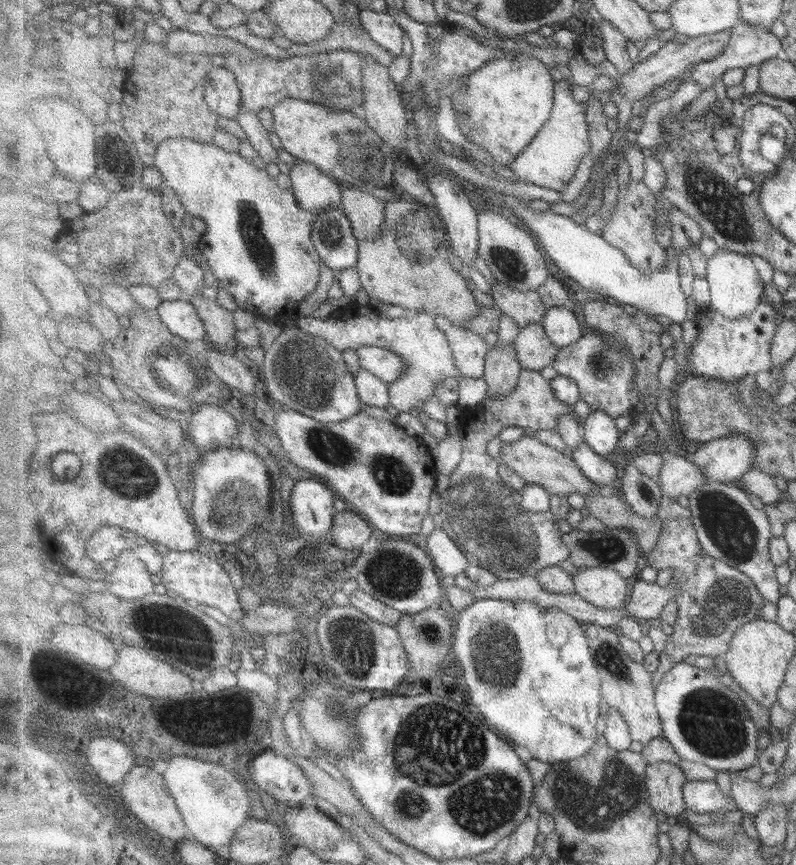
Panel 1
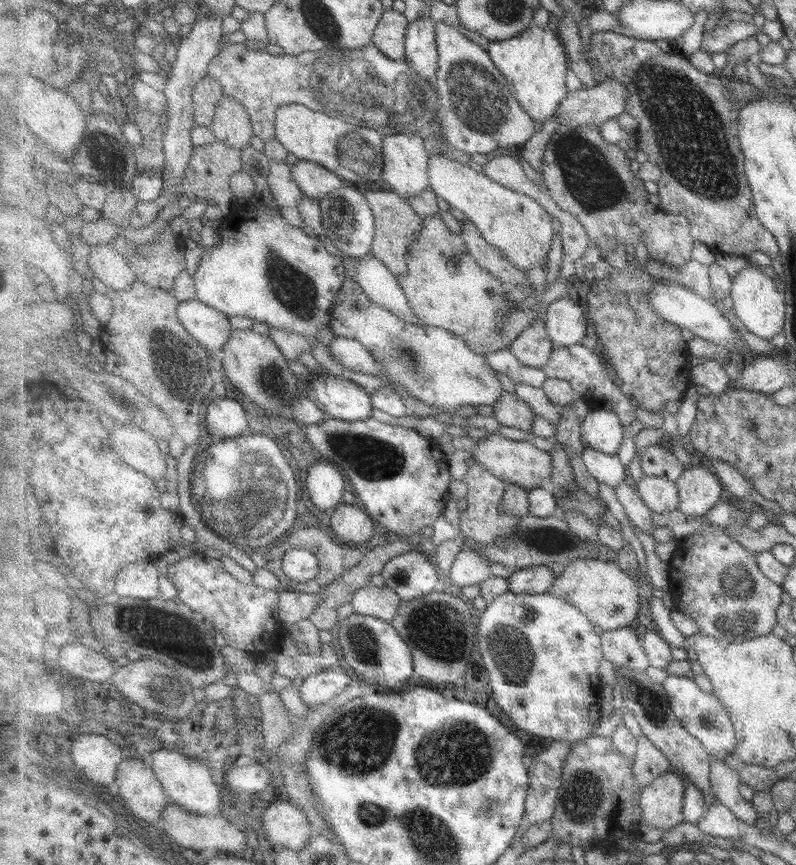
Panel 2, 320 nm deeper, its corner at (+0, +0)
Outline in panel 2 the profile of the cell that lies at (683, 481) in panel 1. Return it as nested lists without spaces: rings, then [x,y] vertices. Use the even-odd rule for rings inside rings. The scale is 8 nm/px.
[[[643,475],[635,487],[643,502],[654,512],[665,514],[679,508],[678,484],[668,478]]]

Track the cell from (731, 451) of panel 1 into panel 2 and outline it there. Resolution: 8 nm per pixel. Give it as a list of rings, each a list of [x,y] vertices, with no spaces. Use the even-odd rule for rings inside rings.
[[[701,464],[688,467],[676,483],[680,496],[678,509],[685,516],[704,517],[721,501],[722,481]]]

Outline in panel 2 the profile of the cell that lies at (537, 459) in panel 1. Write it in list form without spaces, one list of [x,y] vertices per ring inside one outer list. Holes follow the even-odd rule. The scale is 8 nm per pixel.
[[[498,432],[487,434],[487,436],[476,441],[476,449],[472,453],[477,464],[482,464],[487,472],[498,476],[505,484],[517,484],[533,490],[539,488],[545,478],[551,478],[550,473],[554,471],[554,457],[550,451],[540,450],[531,441],[515,441],[503,437]]]

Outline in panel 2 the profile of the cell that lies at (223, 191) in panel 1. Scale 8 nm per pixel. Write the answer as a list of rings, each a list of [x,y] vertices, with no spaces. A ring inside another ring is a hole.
[[[235,172],[229,180],[229,186],[235,202],[231,204],[231,212],[216,225],[221,234],[221,242],[204,249],[201,263],[193,274],[196,299],[211,305],[211,308],[219,309],[228,317],[245,316],[256,322],[265,322],[271,329],[299,333],[307,337],[312,347],[320,344],[317,341],[319,333],[330,327],[332,314],[329,312],[332,312],[336,302],[336,294],[340,294],[348,278],[343,262],[327,250],[328,243],[316,236],[311,237],[305,227],[288,224],[281,217],[279,209],[260,210],[261,201],[254,199],[255,183],[249,174]]]

